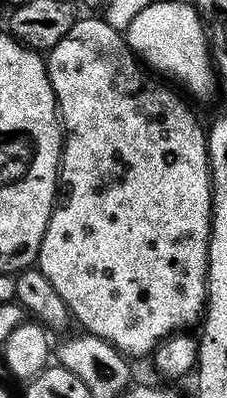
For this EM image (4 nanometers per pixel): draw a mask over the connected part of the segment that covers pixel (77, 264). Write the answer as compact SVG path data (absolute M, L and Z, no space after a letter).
M80 17L75 20L73 29L69 29L69 33L65 33L65 37L61 41L57 41L57 45L53 45L53 49L46 52L45 55L47 61L47 76L49 81L53 85L53 93L55 94L55 105L59 108L59 118L61 120L61 126L63 128L63 161L59 165L59 186L65 189L67 187L67 196L58 200L57 206L52 211L49 217L49 225L45 229L45 237L41 241L39 246L39 258L37 260L37 268L40 273L44 274L49 279L49 284L53 285L53 289L60 295L61 300L71 311L71 318L76 324L80 323L82 330L89 335L96 335L101 337L105 342L112 343L119 351L122 351L124 355L128 357L134 357L134 355L147 355L150 356L154 352L155 348L159 346L163 340L168 339L173 334L186 332L191 329L191 326L200 322L203 308L207 305L207 289L205 287L205 281L207 280L207 250L209 249L209 229L211 228L211 166L207 160L207 132L204 124L199 124L197 116L191 112L191 107L178 95L178 90L170 91L167 87L162 87L158 83L158 78L152 77L141 66L140 60L137 58L134 51L132 51L130 45L127 44L126 38L121 34L121 31L117 28L113 28L103 17L98 19L86 19L86 17Z

